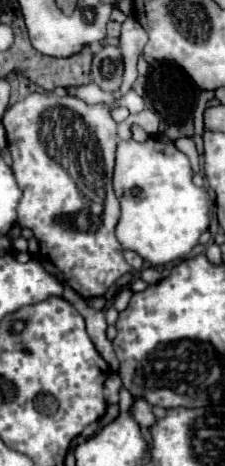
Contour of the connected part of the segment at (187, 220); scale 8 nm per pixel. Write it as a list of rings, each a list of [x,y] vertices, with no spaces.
[[[149,137],[143,143],[121,141],[117,145],[113,187],[121,203],[121,217],[115,227],[117,241],[123,249],[139,253],[151,265],[165,265],[185,257],[197,245],[199,235],[209,227],[209,195],[201,187],[193,185],[193,169],[187,155],[169,139]]]

